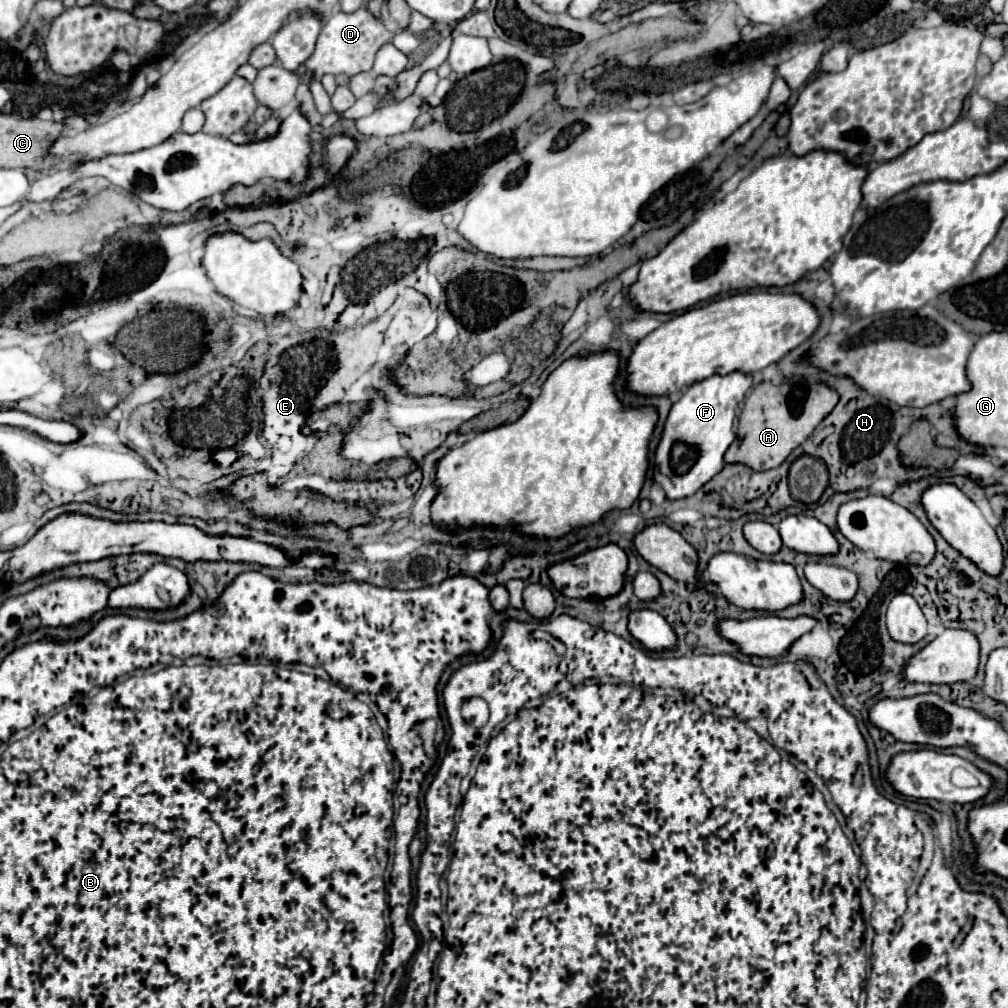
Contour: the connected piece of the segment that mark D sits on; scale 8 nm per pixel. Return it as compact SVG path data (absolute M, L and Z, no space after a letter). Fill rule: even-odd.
M367 7L357 9L355 13L343 13L337 11L323 27L317 39L317 47L311 53L311 57L305 61L307 69L313 69L315 81L319 81L325 71L335 71L335 67L373 67L373 59L377 51L391 43L395 37L395 31L389 31L381 17L375 17Z

